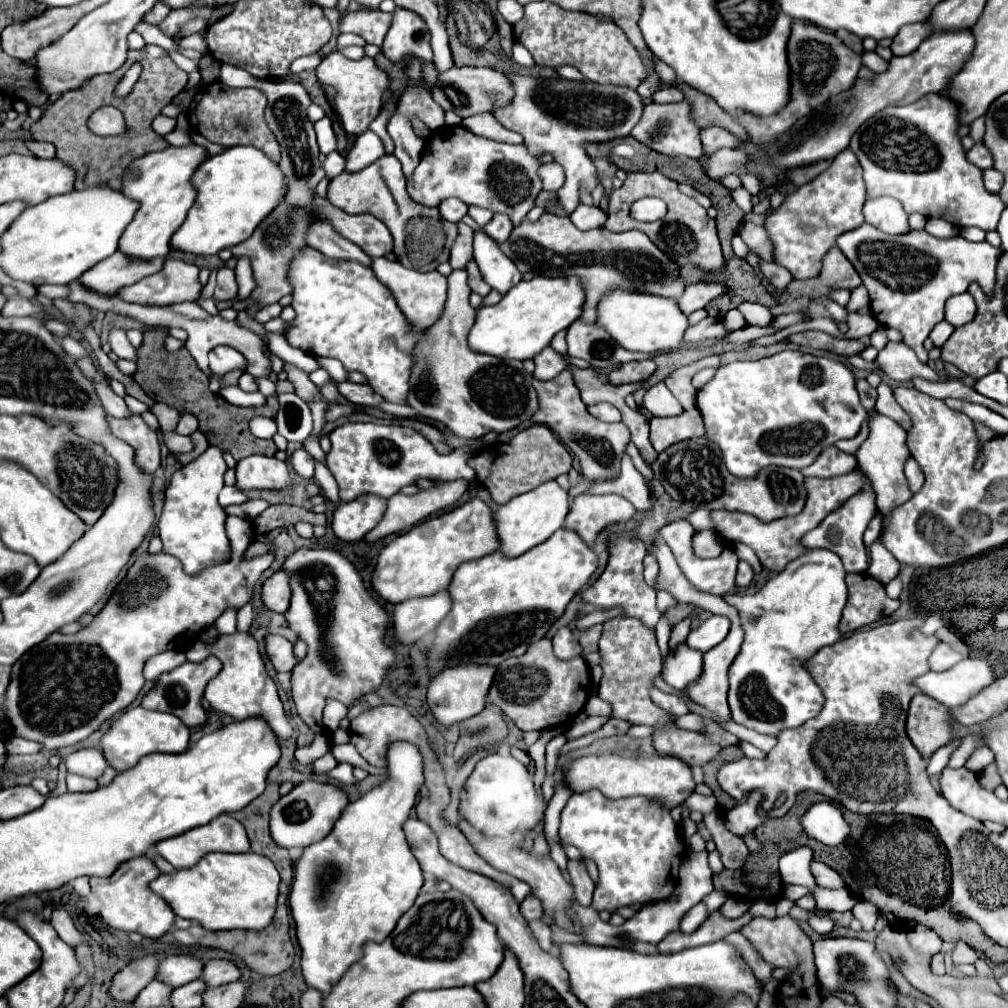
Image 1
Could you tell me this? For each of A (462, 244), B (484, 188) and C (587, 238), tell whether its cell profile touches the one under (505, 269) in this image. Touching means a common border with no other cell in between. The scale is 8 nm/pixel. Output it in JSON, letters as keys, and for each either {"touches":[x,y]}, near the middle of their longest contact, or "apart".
{"A":{"touches":[472,246]},"B":"apart","C":{"touches":[510,258]}}

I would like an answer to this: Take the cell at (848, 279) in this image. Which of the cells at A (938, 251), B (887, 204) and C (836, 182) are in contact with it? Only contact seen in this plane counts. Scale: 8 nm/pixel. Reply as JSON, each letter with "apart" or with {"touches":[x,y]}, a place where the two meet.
{"A":{"touches":[850,262]},"B":"apart","C":{"touches":[821,267]}}

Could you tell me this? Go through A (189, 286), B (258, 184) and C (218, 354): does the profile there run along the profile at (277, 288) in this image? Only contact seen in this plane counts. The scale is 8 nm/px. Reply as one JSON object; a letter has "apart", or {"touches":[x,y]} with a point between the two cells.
{"A":"apart","B":{"touches":[258,226]},"C":"apart"}

